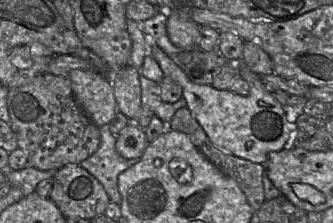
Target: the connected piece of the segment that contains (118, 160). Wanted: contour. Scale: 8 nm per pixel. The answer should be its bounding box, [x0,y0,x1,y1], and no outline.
[79,125,140,204]

